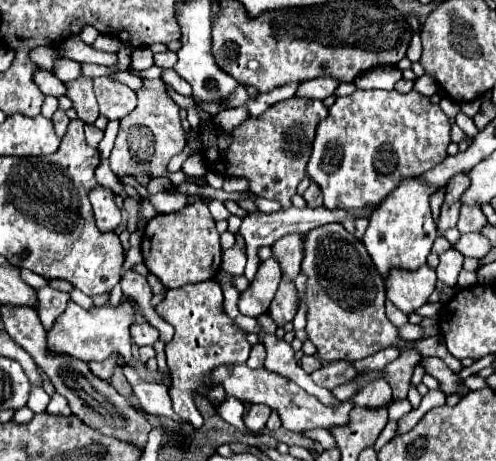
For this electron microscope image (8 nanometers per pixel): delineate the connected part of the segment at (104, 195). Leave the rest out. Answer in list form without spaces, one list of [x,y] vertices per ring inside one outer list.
[[[97,185],[89,191],[89,201],[95,211],[95,221],[101,231],[113,231],[121,223],[121,211],[115,203],[115,193],[109,187]]]

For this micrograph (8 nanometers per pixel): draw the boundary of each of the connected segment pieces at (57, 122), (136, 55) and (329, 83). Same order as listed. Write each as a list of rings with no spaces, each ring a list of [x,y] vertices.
[[[59,109],[59,111],[51,117],[51,121],[53,121],[53,125],[55,125],[55,133],[57,133],[57,137],[63,139],[63,135],[65,135],[65,131],[67,131],[67,125],[69,125],[69,117],[65,115],[65,111]]]
[[[139,47],[139,49],[135,49],[133,51],[133,55],[131,55],[131,69],[135,69],[135,71],[145,71],[145,69],[149,69],[153,65],[153,53],[151,53],[151,49],[149,47]]]
[[[319,77],[319,79],[313,79],[313,81],[301,83],[295,97],[297,99],[325,99],[325,97],[333,95],[337,85],[339,83],[331,77]]]

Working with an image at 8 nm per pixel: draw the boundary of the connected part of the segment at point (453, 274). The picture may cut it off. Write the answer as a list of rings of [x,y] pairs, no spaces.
[[[453,247],[449,251],[445,251],[439,257],[439,265],[437,265],[437,279],[447,283],[449,287],[457,285],[457,277],[463,269],[463,255],[459,255],[459,251],[455,251]]]

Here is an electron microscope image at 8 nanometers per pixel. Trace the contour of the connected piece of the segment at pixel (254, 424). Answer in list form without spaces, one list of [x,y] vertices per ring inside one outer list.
[[[255,405],[255,407],[251,407],[251,411],[249,411],[249,415],[245,417],[245,427],[247,429],[251,429],[251,431],[259,431],[265,423],[267,423],[267,419],[269,419],[269,409],[267,409],[267,405]]]

